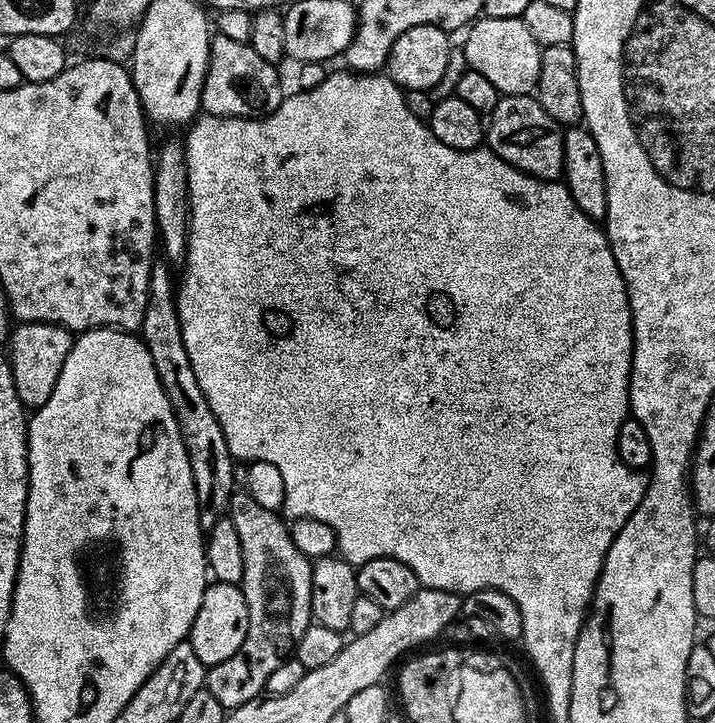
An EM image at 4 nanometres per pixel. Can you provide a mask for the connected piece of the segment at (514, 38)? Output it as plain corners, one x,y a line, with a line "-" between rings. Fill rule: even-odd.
519,16
514,18
477,19
467,29
462,51
469,69
484,75
501,94
527,96
538,82
541,46

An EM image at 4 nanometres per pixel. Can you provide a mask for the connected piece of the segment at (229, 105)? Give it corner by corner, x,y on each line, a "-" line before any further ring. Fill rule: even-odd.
213,35
200,107
209,116
237,116
243,120
268,116
278,110
286,95
285,89
280,89
280,76
276,71
277,65
266,62
250,43
233,42
225,36

